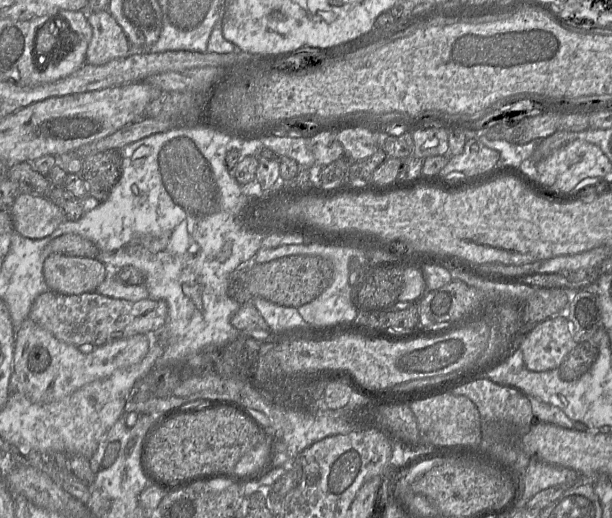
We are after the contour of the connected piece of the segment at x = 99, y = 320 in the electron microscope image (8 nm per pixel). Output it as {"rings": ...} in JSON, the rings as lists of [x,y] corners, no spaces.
{"rings":[[[48,290],[36,298],[28,317],[60,341],[89,353],[95,347],[117,339],[159,331],[166,324],[168,305],[163,300],[151,298],[131,302],[105,297],[96,292],[62,295]]]}

